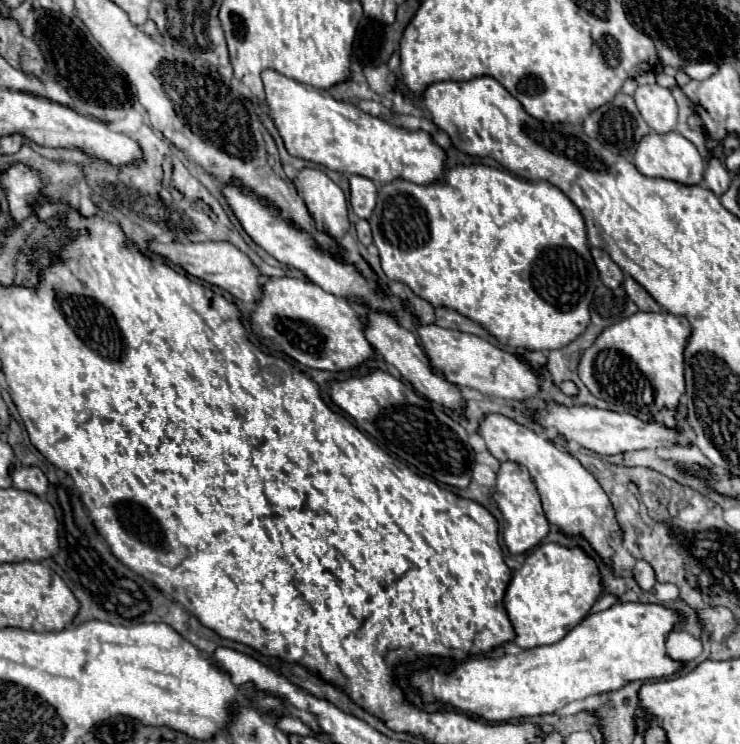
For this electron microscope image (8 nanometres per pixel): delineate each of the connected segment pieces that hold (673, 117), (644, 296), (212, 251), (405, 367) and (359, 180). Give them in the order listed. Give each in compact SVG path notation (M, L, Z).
M658 84L638 86L634 100L642 118L654 132L668 134L676 128L678 106L668 88L662 88Z
M626 276L626 278L624 278L624 288L626 288L628 296L636 302L636 306L638 306L642 312L662 312L662 310L664 310L632 276Z
M152 242L150 248L156 254L160 254L160 256L172 260L174 264L182 266L190 276L196 276L202 282L214 284L214 286L230 292L234 298L238 298L242 302L256 304L260 300L262 284L260 284L258 268L254 266L254 262L244 252L240 252L230 242L200 242L200 244L194 244L194 242L188 242L188 244L182 244L182 242L172 242L172 244Z
M370 312L368 314L368 326L366 326L366 338L368 342L376 348L376 352L392 366L396 366L400 370L400 374L422 394L426 396L428 400L444 406L444 408L450 408L458 414L464 414L464 408L466 408L466 400L462 398L460 394L460 388L452 382L448 382L442 374L434 372L434 368L430 366L430 360L426 356L426 352L422 350L422 346L418 344L418 338L414 332L406 330L400 322L396 322L396 318L388 316L386 312Z
M364 176L350 178L350 204L358 218L368 220L372 216L372 208L376 206L376 184Z

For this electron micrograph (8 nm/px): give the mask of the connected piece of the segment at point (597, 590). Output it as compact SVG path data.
M540 544L534 552L526 556L522 568L512 574L512 580L504 592L504 608L516 632L516 638L512 642L520 648L554 644L556 640L560 640L560 636L564 636L564 632L568 632L568 628L574 628L576 624L580 624L584 616L588 616L592 604L600 598L602 592L604 588L600 584L600 572L594 560L586 556L580 548L564 548L560 544Z

